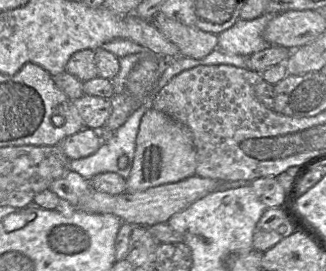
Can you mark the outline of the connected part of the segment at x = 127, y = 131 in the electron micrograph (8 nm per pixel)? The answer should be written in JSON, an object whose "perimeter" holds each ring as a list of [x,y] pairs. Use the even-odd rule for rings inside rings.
{"perimeter":[[[151,100],[133,112],[127,121],[113,133],[112,138],[103,142],[93,155],[78,160],[69,160],[70,171],[78,173],[87,181],[98,174],[107,172],[116,173],[126,180],[134,161],[140,121],[150,108]],[[121,156],[126,156],[128,159],[128,164],[123,169],[118,167],[118,159]]]}

